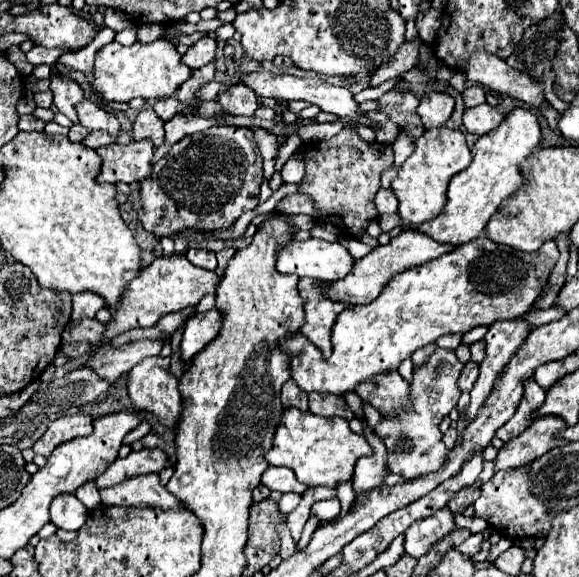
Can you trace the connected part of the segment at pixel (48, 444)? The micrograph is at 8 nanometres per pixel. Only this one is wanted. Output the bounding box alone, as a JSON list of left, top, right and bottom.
[32,412,92,458]

